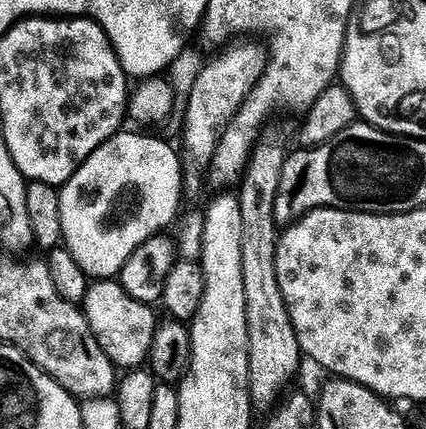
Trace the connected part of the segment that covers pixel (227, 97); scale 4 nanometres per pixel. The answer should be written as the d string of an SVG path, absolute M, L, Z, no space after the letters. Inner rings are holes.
M229 46L221 52L219 59L206 63L196 85L192 85L190 98L185 100L186 117L184 119L184 141L191 153L198 159L208 161L213 158L214 150L220 138L220 132L230 122L250 91L258 83L268 58L261 46ZM262 50L262 51L261 51Z

